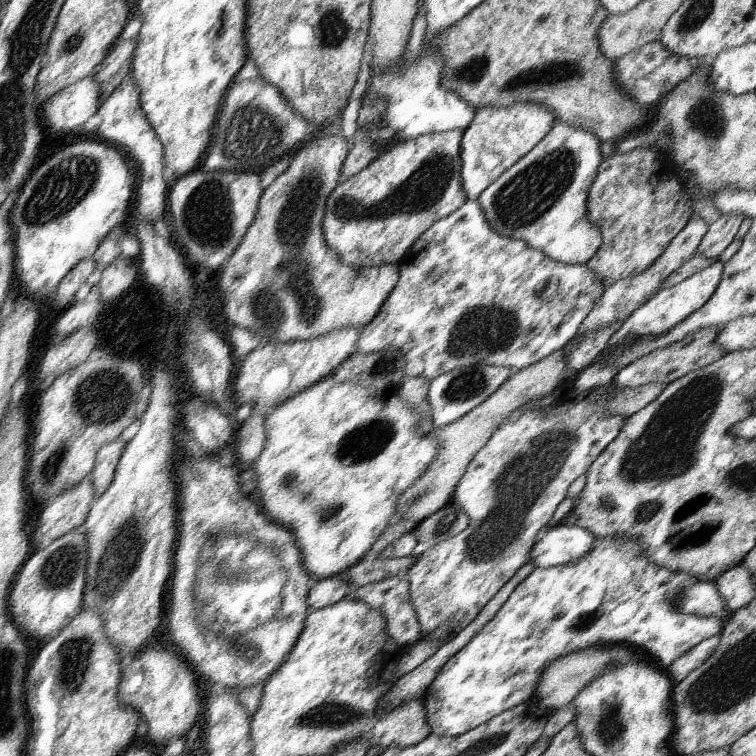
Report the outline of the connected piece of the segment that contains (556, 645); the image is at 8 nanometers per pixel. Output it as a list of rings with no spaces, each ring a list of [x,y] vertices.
[[[605,536],[605,538],[593,538],[593,548],[589,550],[589,554],[585,554],[581,560],[573,562],[573,564],[559,564],[559,566],[549,566],[549,568],[539,568],[534,566],[533,570],[528,574],[507,597],[507,600],[503,603],[503,606],[499,608],[499,612],[495,612],[493,618],[487,621],[487,624],[483,625],[483,628],[467,641],[467,644],[463,645],[463,648],[459,652],[454,652],[453,656],[443,664],[443,668],[435,674],[435,678],[431,680],[429,688],[425,691],[423,696],[425,716],[427,718],[427,726],[429,726],[429,732],[433,736],[438,737],[454,737],[463,734],[465,731],[471,730],[479,724],[487,722],[490,718],[519,705],[529,705],[533,701],[535,690],[537,690],[537,684],[541,680],[541,674],[543,670],[549,666],[549,662],[553,662],[555,658],[559,656],[565,656],[565,654],[571,654],[575,650],[585,650],[585,648],[604,647],[605,645],[613,645],[618,643],[627,644],[629,646],[637,646],[648,654],[649,658],[656,659],[661,666],[665,669],[669,668],[669,664],[679,658],[681,654],[685,654],[687,650],[691,650],[693,646],[699,644],[702,640],[709,638],[721,630],[722,622],[721,618],[713,616],[705,617],[695,614],[685,614],[685,612],[679,612],[677,606],[673,606],[679,590],[683,588],[689,588],[692,584],[705,583],[705,580],[697,580],[685,572],[673,572],[673,570],[665,570],[665,568],[659,568],[655,564],[651,564],[641,548],[639,548],[639,540],[629,540],[625,536]]]

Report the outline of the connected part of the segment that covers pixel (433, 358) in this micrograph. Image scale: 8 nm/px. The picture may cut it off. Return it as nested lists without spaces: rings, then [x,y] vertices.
[[[466,200],[463,206],[459,206],[455,212],[451,212],[449,216],[433,222],[407,249],[407,252],[398,260],[397,266],[397,284],[395,284],[389,296],[383,301],[379,312],[375,313],[373,320],[369,324],[362,326],[361,334],[359,334],[357,344],[355,344],[355,352],[371,354],[371,352],[393,350],[393,348],[400,350],[401,354],[403,354],[403,360],[405,360],[405,366],[403,366],[403,377],[400,380],[399,386],[397,386],[396,393],[398,395],[404,393],[414,398],[417,397],[417,394],[422,393],[426,395],[428,384],[436,376],[445,374],[447,371],[453,370],[453,368],[467,366],[469,363],[473,365],[483,363],[503,366],[512,368],[513,372],[523,370],[523,368],[535,364],[535,362],[551,352],[555,352],[555,350],[559,350],[559,348],[567,345],[567,342],[575,336],[582,320],[589,314],[591,308],[597,304],[599,296],[604,291],[599,278],[595,276],[593,270],[587,268],[586,264],[570,265],[557,262],[549,258],[549,256],[545,256],[543,252],[527,246],[524,242],[507,238],[507,236],[501,236],[495,230],[491,230],[483,216],[483,211],[478,201],[472,200]]]

